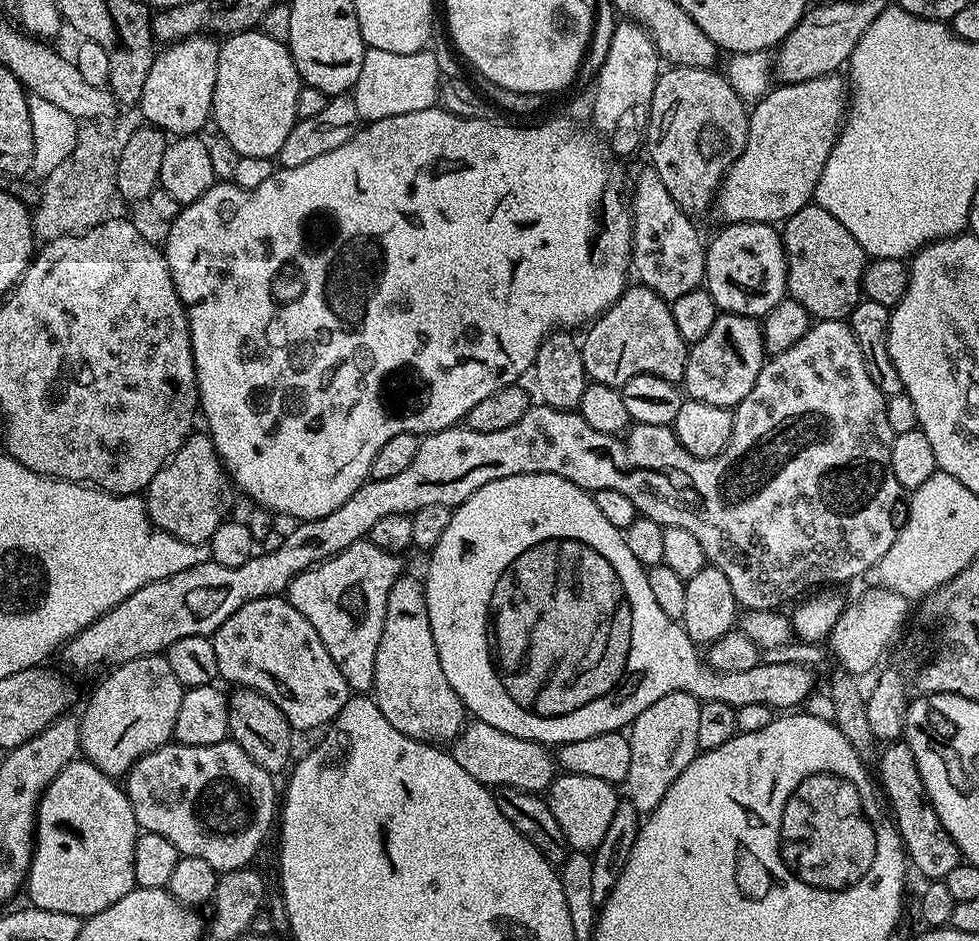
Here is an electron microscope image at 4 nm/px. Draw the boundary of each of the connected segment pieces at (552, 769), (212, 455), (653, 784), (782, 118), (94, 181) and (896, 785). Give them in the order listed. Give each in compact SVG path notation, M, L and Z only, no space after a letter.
M477 719L465 723L459 736L452 741L450 751L454 762L458 762L470 778L478 778L478 782L493 789L517 788L540 794L552 785L558 775L557 757L553 753L551 756L545 745L506 734L506 730L494 730L494 726Z
M196 430L189 435L188 439L184 441L184 445L179 448L176 453L172 456L171 460L167 464L162 466L162 470L158 470L158 474L154 474L154 478L150 483L148 483L146 489L146 503L148 505L148 516L152 519L153 528L160 528L164 532L169 532L174 538L178 538L182 542L187 544L208 544L209 540L212 539L212 535L218 530L220 523L222 521L222 515L220 511L225 511L226 505L231 506L238 499L237 493L235 491L228 492L224 496L224 480L226 484L226 473L224 471L224 465L220 462L220 455L216 453L216 447L212 441L211 436L205 434L203 431Z
M671 692L666 694L666 698L658 698L654 706L646 706L646 710L642 710L642 714L638 714L638 718L632 721L630 731L627 733L630 742L630 770L624 779L622 792L624 791L623 795L641 814L647 814L656 809L658 802L666 798L666 790L670 790L674 778L678 778L678 774L682 774L682 770L686 770L686 766L690 766L690 762L701 751L698 746L700 706L701 701L690 692Z
M840 74L776 86L753 103L748 113L748 144L724 175L714 201L715 211L720 211L721 221L730 224L762 222L779 225L813 203L826 158L830 158L830 150L834 150L849 108L850 88Z
M138 106L129 107L125 112L126 117L119 115L115 121L109 118L79 125L71 158L57 169L45 173L38 202L32 212L33 237L37 241L48 243L60 237L77 236L113 217L113 208L120 204L118 161L122 158L127 139L145 123Z
M888 742L879 749L879 764L878 784L882 789L883 799L890 809L891 819L900 831L900 840L904 843L909 865L915 871L917 868L925 876L923 878L925 881L943 881L946 874L950 874L950 870L954 870L954 866L962 862L962 857L958 846L950 838L950 834L946 834L938 814L928 802L928 795L924 793L924 783L914 762L914 754L910 754L910 748L906 743Z

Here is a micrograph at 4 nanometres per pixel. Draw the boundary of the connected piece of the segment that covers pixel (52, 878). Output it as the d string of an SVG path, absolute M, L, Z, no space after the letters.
M83 758L72 760L49 783L36 810L36 834L32 862L28 866L26 893L31 907L47 912L87 918L114 906L136 887L134 846L138 825L128 793L113 777Z

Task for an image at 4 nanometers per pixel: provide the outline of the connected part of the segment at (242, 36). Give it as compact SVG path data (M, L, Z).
M249 30L247 32L234 32L221 43L220 53L218 54L218 78L214 78L214 98L212 99L211 123L216 123L215 131L238 150L240 156L249 156L250 158L276 158L279 157L282 150L282 142L286 142L286 137L290 135L290 130L295 126L298 119L298 94L302 87L302 81L298 70L294 66L294 58L288 52L287 43L276 41L263 30Z

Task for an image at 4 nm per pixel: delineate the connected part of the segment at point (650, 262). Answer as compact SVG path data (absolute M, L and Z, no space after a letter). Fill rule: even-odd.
M650 166L636 176L636 185L632 188L632 204L630 200L630 211L632 213L632 266L634 273L643 287L654 290L669 302L682 298L686 294L697 291L704 284L704 253L706 251L705 241L700 241L700 236L696 233L693 221L684 213L670 198L670 193L666 190L666 185L662 183L662 178Z

